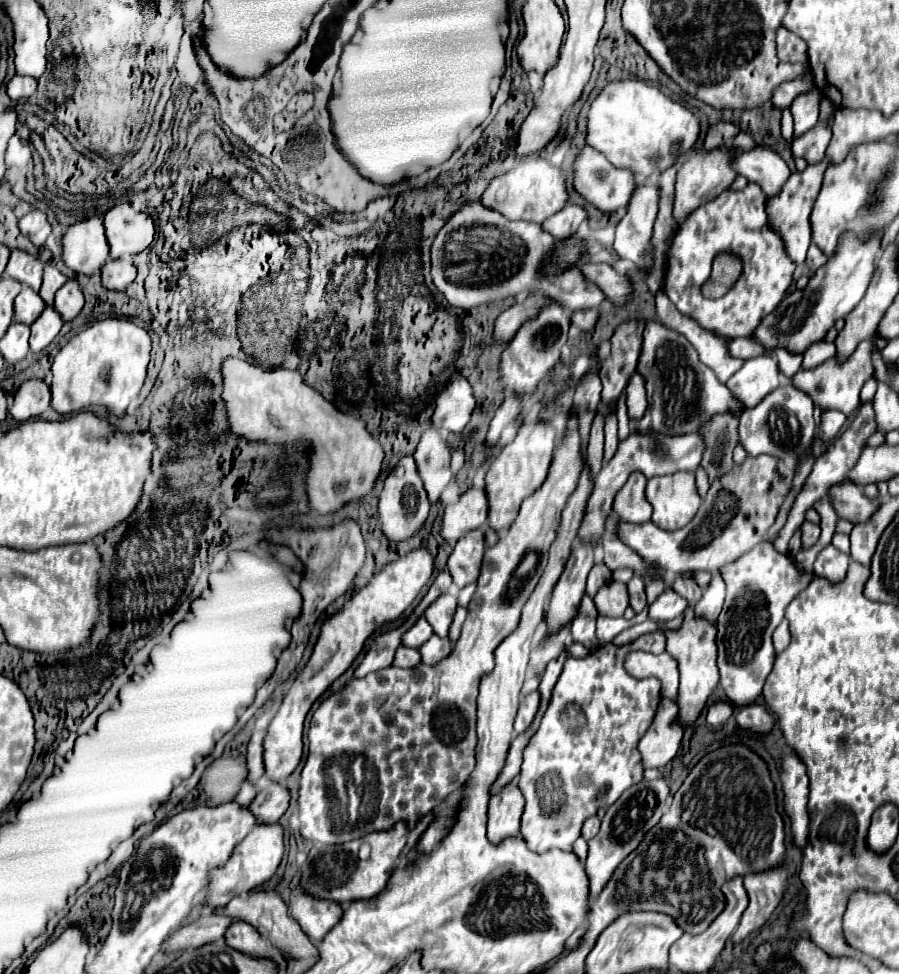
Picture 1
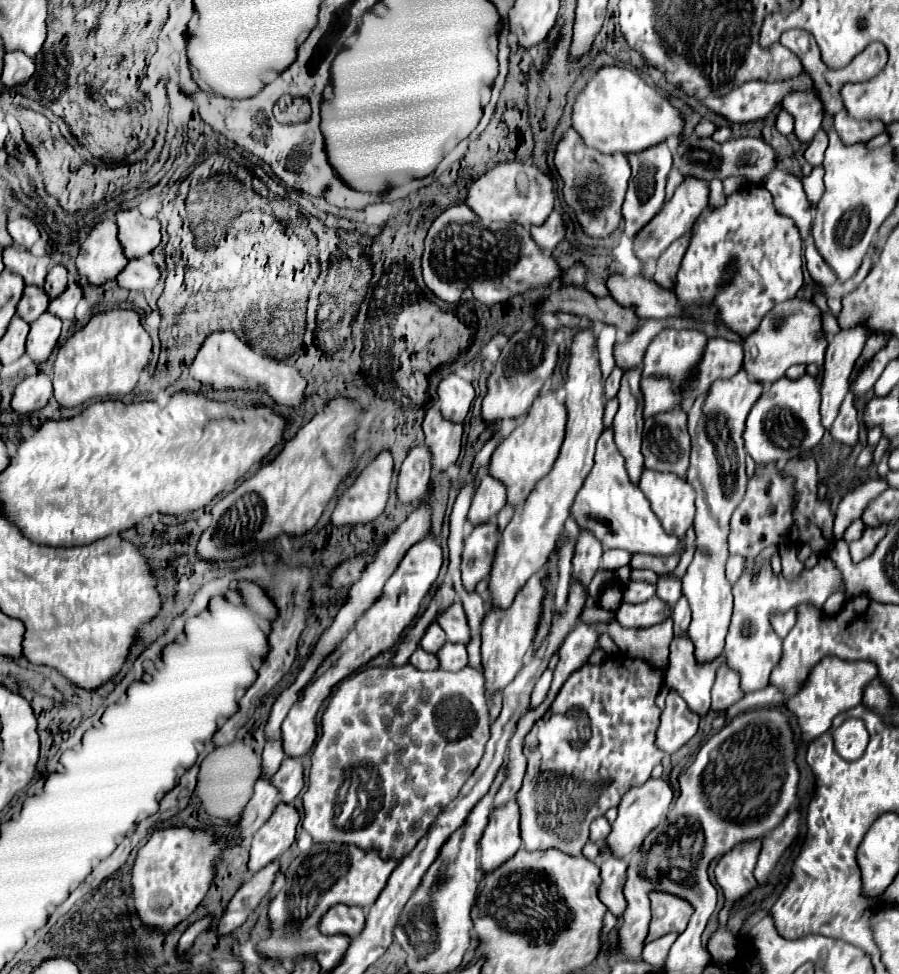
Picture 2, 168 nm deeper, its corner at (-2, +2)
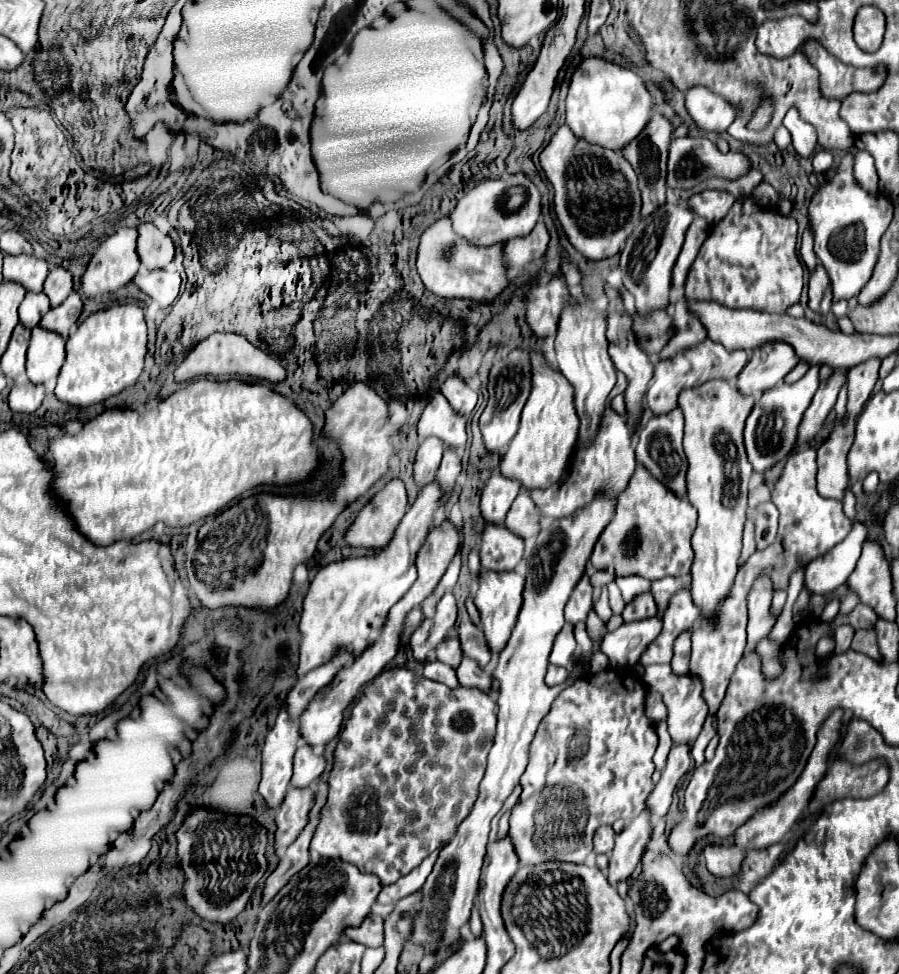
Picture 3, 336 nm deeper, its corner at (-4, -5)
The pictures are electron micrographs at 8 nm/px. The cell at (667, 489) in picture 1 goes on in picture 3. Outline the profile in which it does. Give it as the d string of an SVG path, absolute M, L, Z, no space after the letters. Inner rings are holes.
M637 464L627 490L621 492L617 512L597 540L591 564L595 570L605 570L619 576L643 576L647 580L661 580L665 576L687 576L693 564L691 534L695 530L697 510L687 498L677 498L673 492Z

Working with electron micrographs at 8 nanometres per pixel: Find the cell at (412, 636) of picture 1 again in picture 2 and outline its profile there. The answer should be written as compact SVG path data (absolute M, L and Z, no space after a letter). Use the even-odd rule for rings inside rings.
M433 621L433 623L429 625L429 629L427 629L427 635L421 637L419 645L421 645L425 651L429 651L429 653L437 653L437 649L439 649L445 641L447 641L447 637L445 637L443 629L439 627L437 621Z

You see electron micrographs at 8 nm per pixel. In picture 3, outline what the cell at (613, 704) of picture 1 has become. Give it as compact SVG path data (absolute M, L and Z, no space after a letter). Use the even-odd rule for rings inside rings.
M605 670L601 674L591 674L591 676L581 676L573 686L565 688L565 692L561 692L561 696L557 696L557 700L553 702L553 708L549 710L549 714L545 716L545 720L541 720L541 726L537 730L537 736L531 744L531 758L529 758L529 766L525 770L525 774L521 776L521 796L515 804L515 808L511 810L511 830L509 830L509 838L513 842L513 848L519 856L519 864L521 866L535 866L541 862L549 862L549 860L557 860L557 862L573 862L573 864L581 864L585 862L587 854L593 850L593 834L601 824L611 826L615 820L633 820L637 818L643 810L645 810L645 800L649 796L649 792L655 788L655 784L651 782L651 776L655 772L655 764L653 764L653 754L657 750L657 732L655 728L649 724L643 706L645 706L645 684L641 682L641 678L629 674L629 676L619 676L611 670Z

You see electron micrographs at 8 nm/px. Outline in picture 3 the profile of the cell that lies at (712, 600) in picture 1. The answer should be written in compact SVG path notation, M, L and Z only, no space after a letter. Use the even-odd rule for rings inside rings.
M753 522L745 524L745 532L743 532L743 552L741 552L741 560L749 558L755 552L755 540L753 540Z

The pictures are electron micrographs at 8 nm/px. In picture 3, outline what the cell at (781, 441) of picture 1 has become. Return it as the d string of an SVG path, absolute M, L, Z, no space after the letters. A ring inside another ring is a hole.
M819 364L809 366L807 374L799 382L795 382L791 386L779 384L777 388L771 388L753 406L751 414L747 416L743 434L745 434L747 456L749 456L749 462L755 472L763 474L765 470L769 470L775 462L783 460L793 450L795 440L797 440L797 426L799 426L803 412L809 406L817 386L819 386L819 368L821 368Z

